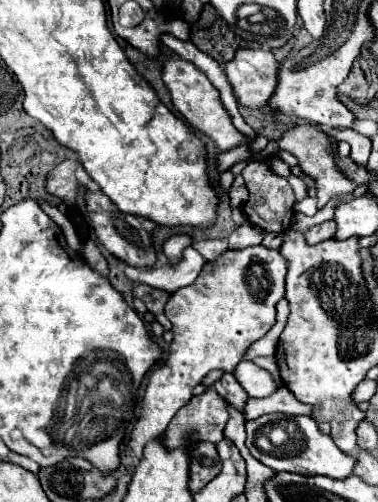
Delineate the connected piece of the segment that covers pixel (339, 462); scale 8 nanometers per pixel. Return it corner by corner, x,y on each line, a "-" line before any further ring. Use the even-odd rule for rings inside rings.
267,414
267,416
259,416
257,420
249,420
245,424
247,428
247,448
251,452
253,458
257,458
259,462
263,462
265,466
273,468
275,472
297,472
301,476
329,476
333,480
345,480
353,474
353,468
355,468
355,456
351,454
345,454
341,452
333,438
329,434
323,434
319,428
317,428
317,422
313,422
313,418
309,416
287,416
287,414
-
267,424
281,424
283,428
287,428
289,432
289,444
281,446
281,456
271,456
267,452
261,452
257,446
255,446
255,440
259,436
259,428
265,428

